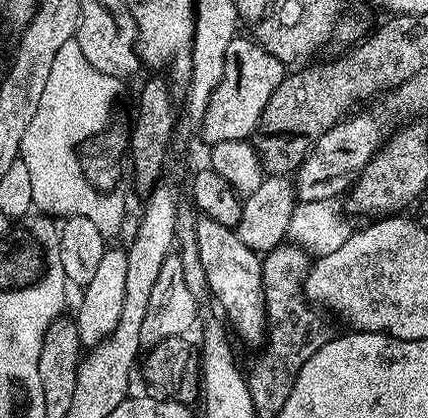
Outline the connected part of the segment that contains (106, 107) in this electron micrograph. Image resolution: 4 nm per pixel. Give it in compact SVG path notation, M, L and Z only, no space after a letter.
M75 40L62 44L53 58L37 115L33 115L33 123L29 123L19 148L21 160L25 167L29 167L34 208L43 215L63 213L90 219L97 223L97 231L101 231L104 239L111 239L122 227L127 205L119 191L97 189L89 179L85 179L79 165L80 150L77 146L99 136L112 124L111 108L119 97L119 85L120 78L97 71L97 67L85 59Z

